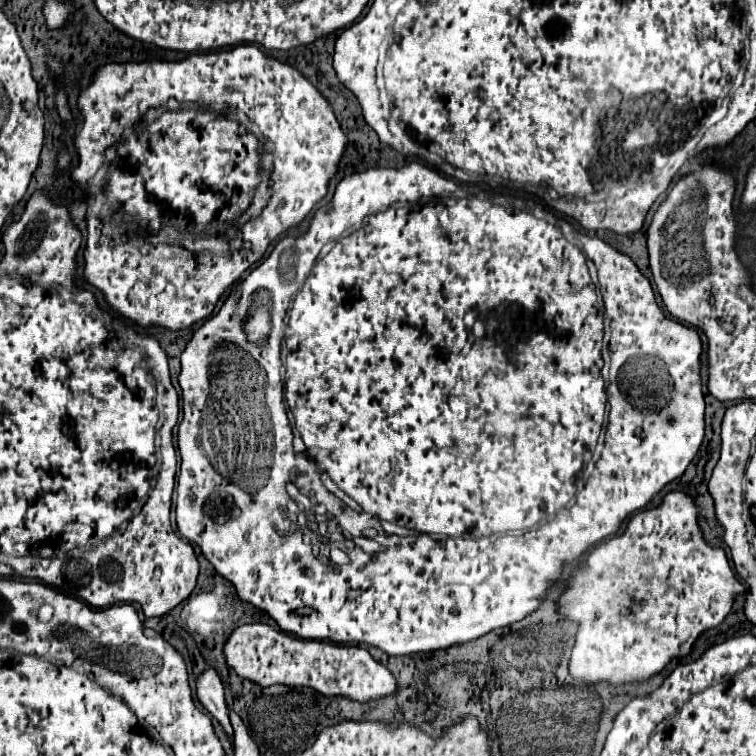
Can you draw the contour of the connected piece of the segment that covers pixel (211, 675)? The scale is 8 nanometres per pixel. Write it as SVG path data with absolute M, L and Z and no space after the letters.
M208 668L202 672L202 676L198 676L196 680L196 688L198 688L198 700L202 702L202 706L222 724L226 736L232 740L232 724L230 724L230 714L228 714L228 706L224 700L224 686L218 678L218 674Z

